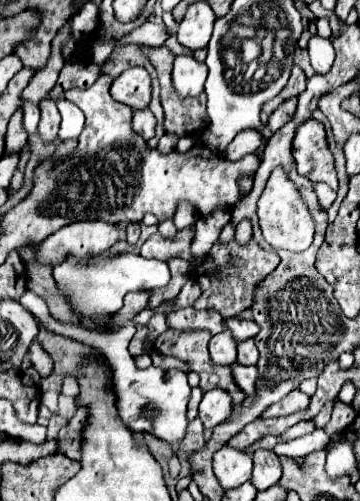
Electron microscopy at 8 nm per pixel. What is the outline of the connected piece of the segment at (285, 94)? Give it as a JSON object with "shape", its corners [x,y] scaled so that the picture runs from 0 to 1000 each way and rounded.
{"shape":[[[817,132],[817,136],[811,136],[811,152],[806,152],[800,168],[789,172],[789,180],[778,184],[778,192],[767,192],[767,200],[750,200],[750,204],[733,212],[733,240],[728,240],[728,248],[739,248],[744,228],[750,228],[767,212],[778,212],[778,208],[783,208],[789,200],[800,200],[800,196],[817,196],[817,192],[839,188],[844,176],[850,176],[850,148],[844,148],[828,132]]]}

